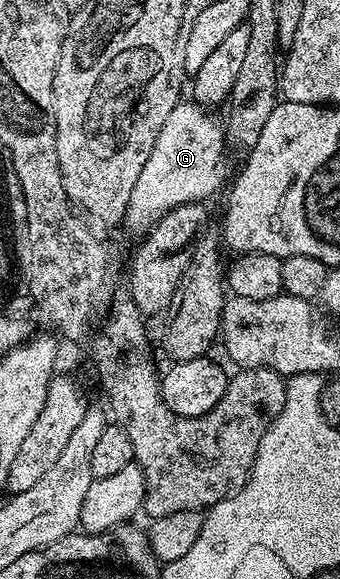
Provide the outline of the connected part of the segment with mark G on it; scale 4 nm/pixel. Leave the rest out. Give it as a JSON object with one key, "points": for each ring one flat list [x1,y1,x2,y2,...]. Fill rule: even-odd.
{"points":[[177,102,171,117,163,121,159,137,155,137,155,149,151,149,151,157,147,157,147,165,143,165,139,181,135,181,135,189,131,189,131,201,127,201,123,227,136,237,143,237,171,209,184,203,201,203,208,195,215,194,225,179,225,147,227,140,221,119,217,120,200,103]]}

